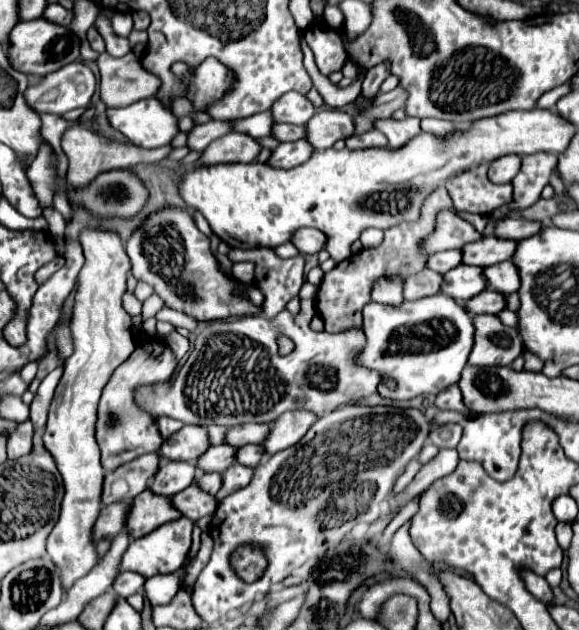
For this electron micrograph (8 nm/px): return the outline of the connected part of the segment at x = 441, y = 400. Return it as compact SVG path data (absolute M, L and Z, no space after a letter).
M457 384L449 386L447 390L443 390L443 394L437 394L435 406L437 406L439 410L457 410L457 412L461 412L461 414L465 414L465 416L471 416L471 412L465 410L465 406L463 406L461 390L459 390Z

